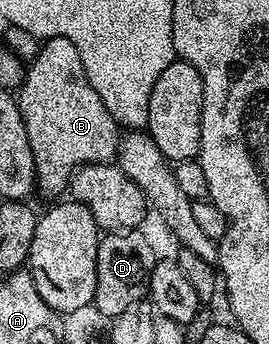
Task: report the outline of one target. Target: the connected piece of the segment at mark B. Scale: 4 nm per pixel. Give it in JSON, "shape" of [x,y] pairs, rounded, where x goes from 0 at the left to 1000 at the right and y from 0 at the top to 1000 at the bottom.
{"shape":[[[175,110],[145,131],[141,157],[97,192],[97,218],[59,265],[59,294],[104,384],[104,419],[119,430],[126,523],[145,567],[175,564],[186,581],[212,578],[227,567],[216,561],[249,549],[260,515],[294,483],[320,483],[331,471],[428,468],[446,369],[401,314],[387,314],[387,291],[372,291],[357,256],[342,256],[312,209],[312,186],[297,186],[297,151],[283,151],[283,128],[268,128],[268,116]]]}

